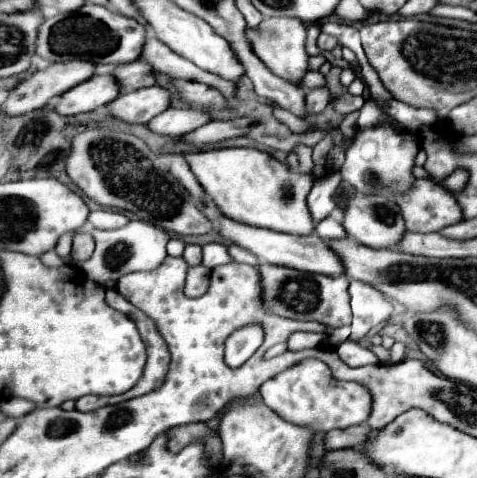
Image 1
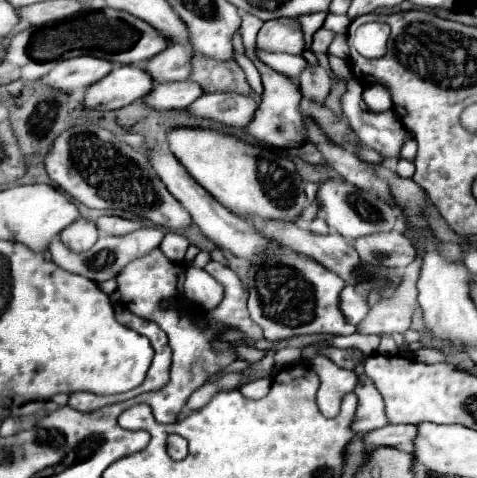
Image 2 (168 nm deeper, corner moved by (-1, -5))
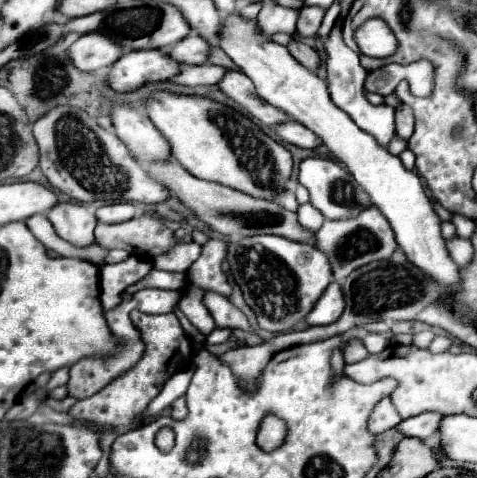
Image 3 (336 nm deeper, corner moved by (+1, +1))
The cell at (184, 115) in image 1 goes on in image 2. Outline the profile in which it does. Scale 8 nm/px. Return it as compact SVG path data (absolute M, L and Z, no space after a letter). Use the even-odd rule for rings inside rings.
M227 92L227 94L203 94L185 110L191 116L207 118L225 126L245 126L253 118L257 104L249 96Z

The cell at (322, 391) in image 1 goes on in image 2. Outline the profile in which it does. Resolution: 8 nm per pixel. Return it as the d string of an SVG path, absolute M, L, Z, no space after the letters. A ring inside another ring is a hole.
M363 362L355 368L357 372L357 386L355 386L355 394L357 394L357 412L355 412L355 420L351 430L365 434L371 432L375 428L381 428L387 424L387 416L385 416L385 406L381 400L381 394L377 392L373 380L369 380L367 374L363 374Z

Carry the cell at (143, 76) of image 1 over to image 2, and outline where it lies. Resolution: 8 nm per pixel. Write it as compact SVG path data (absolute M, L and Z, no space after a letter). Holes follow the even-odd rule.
M169 44L163 52L153 56L145 62L143 70L153 78L155 84L161 82L179 82L187 80L191 72L191 60L193 52L189 46L183 44Z

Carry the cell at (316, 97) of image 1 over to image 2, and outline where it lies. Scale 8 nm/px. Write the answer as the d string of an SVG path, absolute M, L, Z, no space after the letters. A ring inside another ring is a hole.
M309 66L299 76L299 86L303 92L303 98L313 104L323 104L331 90L331 78L321 66Z

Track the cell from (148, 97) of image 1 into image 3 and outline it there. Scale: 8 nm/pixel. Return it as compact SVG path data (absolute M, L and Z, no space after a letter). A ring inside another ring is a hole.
M203 64L203 66L185 66L183 74L179 74L179 78L175 78L177 84L185 84L185 86L201 86L201 84L217 84L223 76L225 76L225 68L223 66L215 66L215 64Z

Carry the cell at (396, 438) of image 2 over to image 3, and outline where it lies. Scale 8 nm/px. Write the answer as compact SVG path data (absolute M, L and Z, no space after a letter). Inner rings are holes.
M425 412L413 418L403 420L397 428L405 434L405 436L415 436L421 440L429 440L431 436L435 436L439 432L439 424L443 420L443 414L439 412Z

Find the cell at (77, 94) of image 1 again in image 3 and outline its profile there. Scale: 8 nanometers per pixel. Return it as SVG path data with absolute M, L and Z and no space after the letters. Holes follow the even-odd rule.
M135 50L123 54L109 74L109 86L117 92L135 90L147 82L169 80L181 72L181 62L161 50Z

